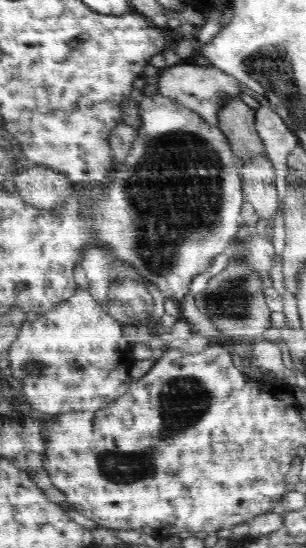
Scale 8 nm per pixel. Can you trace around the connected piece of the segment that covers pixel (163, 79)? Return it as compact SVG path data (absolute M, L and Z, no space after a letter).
M192 61L178 62L167 67L158 77L158 93L168 98L179 101L182 106L197 112L208 124L217 126L220 108L224 106L227 96L236 97L244 88L235 76L226 74L223 70L217 69L208 64L207 66Z

